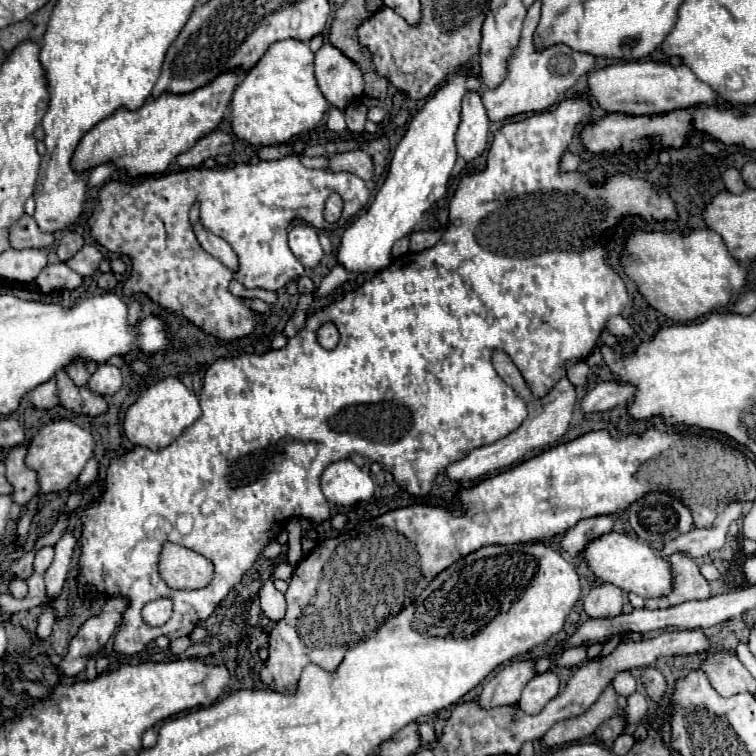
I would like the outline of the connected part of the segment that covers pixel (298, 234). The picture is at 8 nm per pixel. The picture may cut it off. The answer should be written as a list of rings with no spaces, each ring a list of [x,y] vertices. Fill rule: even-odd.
[[[310,224],[294,226],[288,232],[288,246],[290,246],[292,254],[306,268],[314,268],[322,260],[322,256],[324,256],[322,246],[318,242],[318,230],[310,226]]]

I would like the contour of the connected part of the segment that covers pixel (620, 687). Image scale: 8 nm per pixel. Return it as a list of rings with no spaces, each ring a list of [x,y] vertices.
[[[618,672],[614,678],[614,690],[622,696],[630,696],[636,692],[636,680],[630,672]]]

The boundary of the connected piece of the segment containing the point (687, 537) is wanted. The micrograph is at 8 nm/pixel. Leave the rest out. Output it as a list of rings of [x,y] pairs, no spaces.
[[[740,502],[726,506],[726,510],[716,518],[716,522],[710,530],[692,528],[688,534],[678,536],[676,540],[664,542],[664,546],[658,548],[658,552],[662,556],[688,554],[690,558],[700,558],[700,556],[706,556],[714,550],[720,550],[724,546],[724,538],[726,538],[730,522],[738,520],[738,516],[744,512],[744,508],[746,508],[746,504],[740,504]]]

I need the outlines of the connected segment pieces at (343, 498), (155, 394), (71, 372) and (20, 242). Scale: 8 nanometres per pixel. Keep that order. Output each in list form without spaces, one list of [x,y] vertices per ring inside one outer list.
[[[338,460],[324,470],[322,492],[332,504],[352,506],[372,498],[374,482],[370,474],[358,468],[352,460]]]
[[[164,378],[158,384],[152,384],[126,412],[124,418],[124,434],[136,446],[144,446],[150,450],[160,450],[172,444],[196,418],[200,418],[202,410],[198,398],[192,390],[188,390],[178,378]]]
[[[70,364],[66,368],[66,374],[72,378],[76,386],[86,386],[88,378],[96,372],[96,364]]]
[[[22,216],[10,230],[12,248],[50,248],[54,244],[54,234],[38,230],[38,224],[32,216]]]

